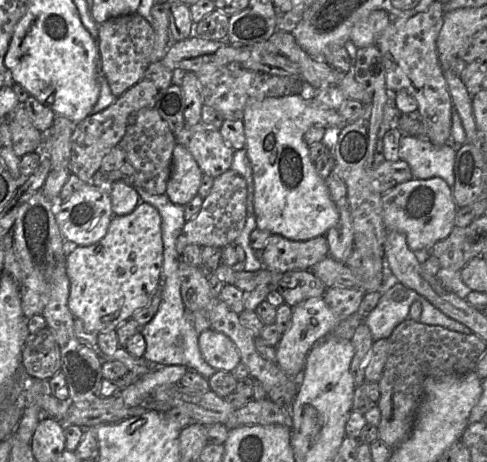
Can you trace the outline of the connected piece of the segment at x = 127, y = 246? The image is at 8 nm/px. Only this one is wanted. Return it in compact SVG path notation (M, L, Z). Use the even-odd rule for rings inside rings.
M140 202L131 213L113 216L101 240L89 246L71 246L68 250L69 310L91 333L116 331L118 326L149 304L159 285L162 262L160 213L154 206Z

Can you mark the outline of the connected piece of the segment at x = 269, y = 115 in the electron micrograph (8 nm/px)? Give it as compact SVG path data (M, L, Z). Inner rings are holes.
M291 94L283 97L250 99L244 109L245 150L253 174L253 206L259 230L293 241L324 236L337 225L339 211L329 190L309 158L305 132L313 125L342 129L345 121L337 111L322 107L310 97Z

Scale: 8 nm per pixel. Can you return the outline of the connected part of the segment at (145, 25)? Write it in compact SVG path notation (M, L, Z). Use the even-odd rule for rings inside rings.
M136 12L112 18L98 25L98 73L106 79L116 98L122 96L142 79L151 63L154 44L154 27Z

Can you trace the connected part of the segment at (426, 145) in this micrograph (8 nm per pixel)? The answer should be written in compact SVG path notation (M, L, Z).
M402 136L399 144L399 160L409 165L412 179L441 178L450 188L455 183L455 155L453 145L437 147L427 137Z

